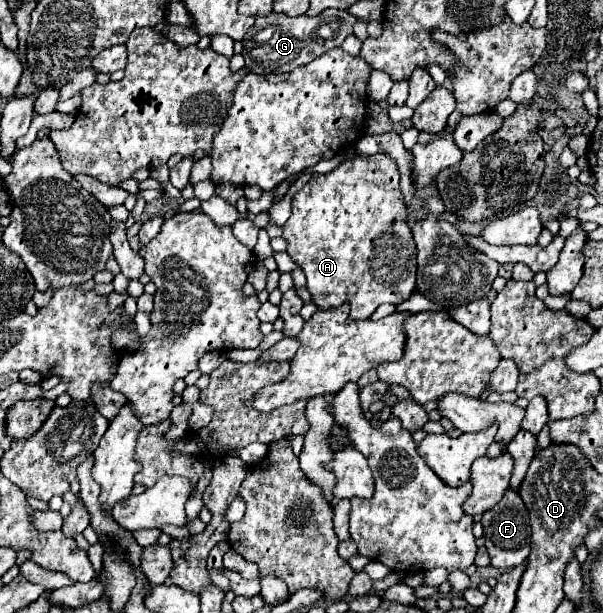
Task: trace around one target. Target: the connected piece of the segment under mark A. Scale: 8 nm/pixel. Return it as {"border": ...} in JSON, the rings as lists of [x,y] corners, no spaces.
{"border":[[[375,154],[375,156],[357,156],[353,160],[347,160],[343,162],[339,168],[335,168],[333,172],[329,174],[317,174],[313,176],[313,182],[309,180],[295,196],[293,196],[293,212],[291,212],[291,218],[285,222],[283,226],[283,238],[287,240],[287,254],[301,266],[301,270],[305,272],[307,276],[307,290],[311,292],[313,296],[313,302],[317,304],[317,308],[331,308],[331,306],[341,306],[345,302],[351,304],[351,318],[369,318],[375,308],[383,302],[389,302],[389,304],[401,304],[405,302],[413,288],[415,288],[415,270],[417,270],[417,262],[415,262],[415,242],[413,242],[413,234],[411,234],[411,228],[409,224],[405,222],[405,204],[403,204],[403,194],[399,190],[399,170],[397,170],[397,164],[385,156],[385,154]]]}

